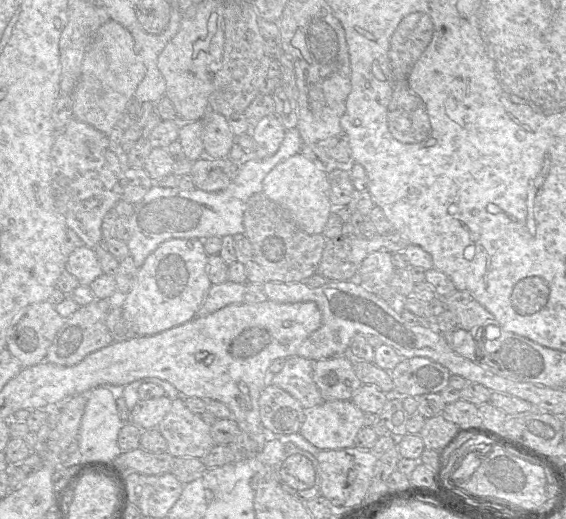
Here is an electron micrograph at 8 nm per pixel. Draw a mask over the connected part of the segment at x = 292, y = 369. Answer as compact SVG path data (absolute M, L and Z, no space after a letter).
M298 355L291 356L286 359L283 369L278 374L269 377L269 384L289 393L305 410L319 406L325 400L313 380L315 362Z

